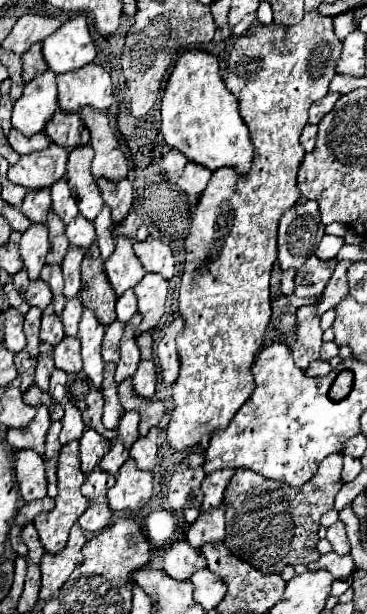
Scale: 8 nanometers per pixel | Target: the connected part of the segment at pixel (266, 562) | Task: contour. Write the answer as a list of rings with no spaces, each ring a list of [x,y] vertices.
[[[341,454],[327,456],[313,480],[297,490],[285,486],[271,488],[271,480],[265,480],[251,470],[237,468],[223,498],[227,508],[225,546],[233,556],[267,574],[279,574],[287,564],[297,566],[317,562],[321,556],[317,550],[319,518],[333,510],[333,498],[341,486]]]

